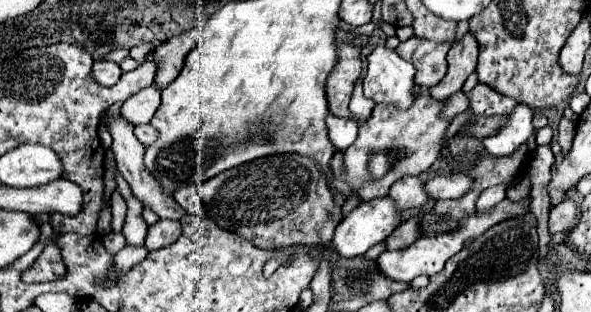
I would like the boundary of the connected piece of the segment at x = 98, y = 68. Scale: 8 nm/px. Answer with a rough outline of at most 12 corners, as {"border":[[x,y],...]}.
{"border":[[95,60],[93,78],[101,86],[113,86],[121,78],[117,62]]}

